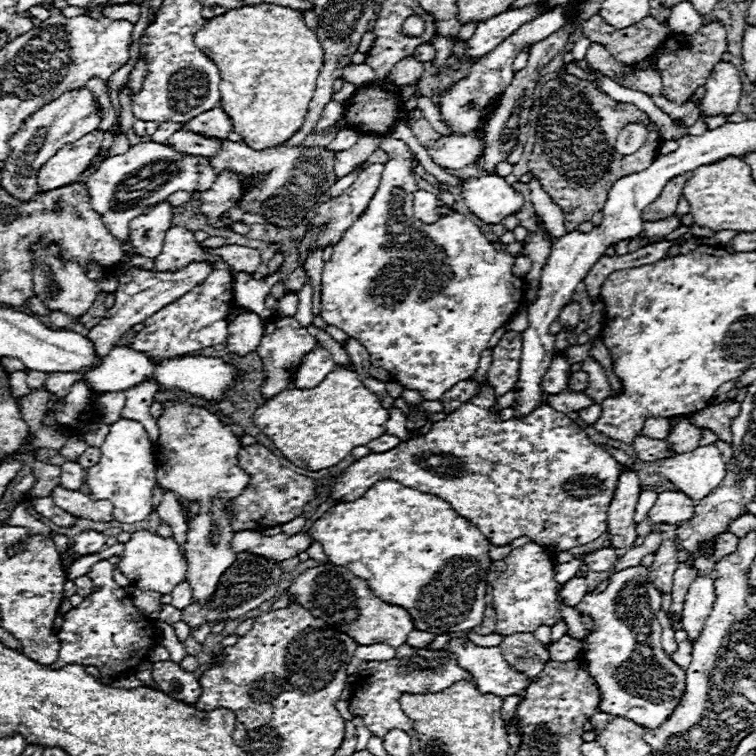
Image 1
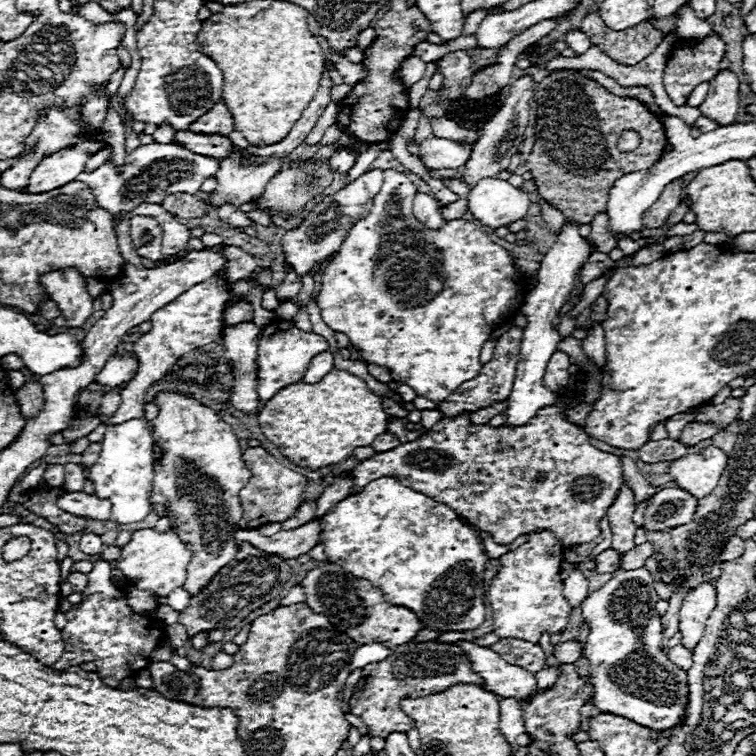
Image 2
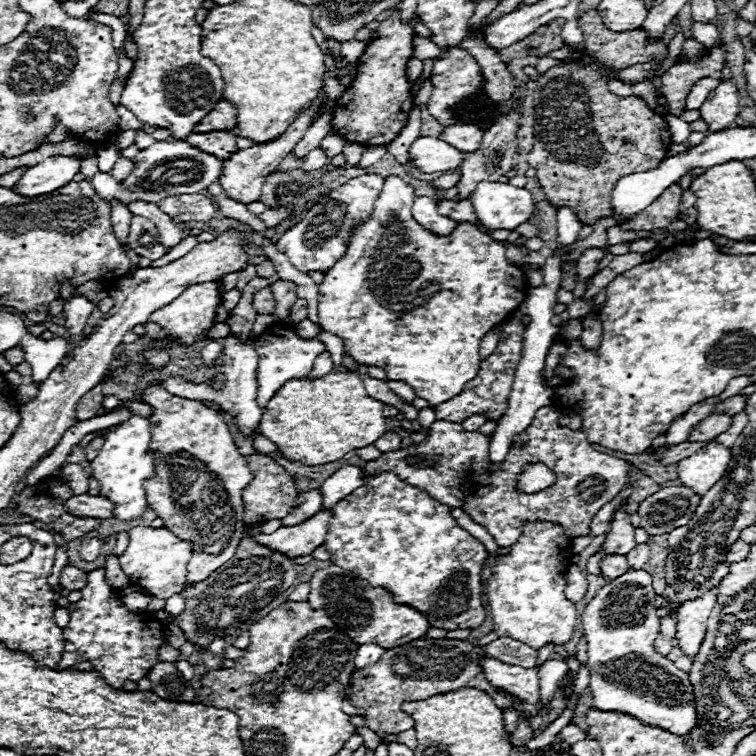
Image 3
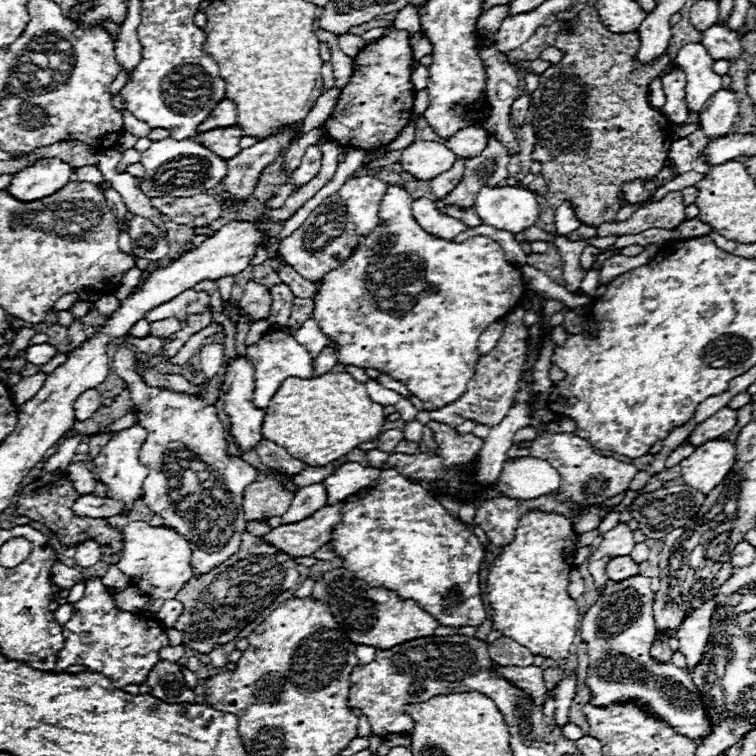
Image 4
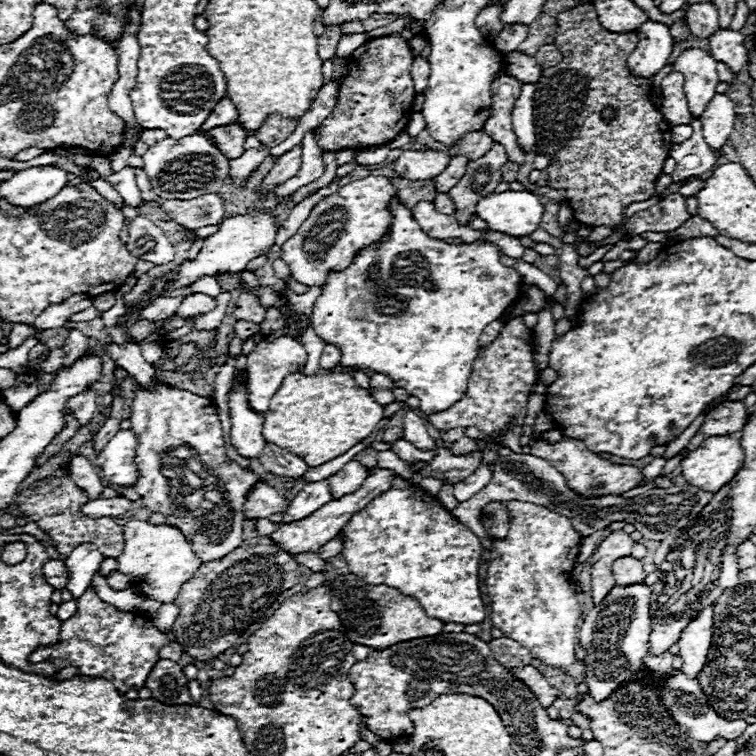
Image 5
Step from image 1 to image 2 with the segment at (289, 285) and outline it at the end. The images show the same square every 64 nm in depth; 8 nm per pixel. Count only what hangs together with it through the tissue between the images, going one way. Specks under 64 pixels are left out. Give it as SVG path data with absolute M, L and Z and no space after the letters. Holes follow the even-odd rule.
M290 272L290 274L286 274L286 278L278 284L278 288L274 292L280 302L286 302L286 300L294 300L298 296L300 288L302 288L302 282L300 282L298 274Z

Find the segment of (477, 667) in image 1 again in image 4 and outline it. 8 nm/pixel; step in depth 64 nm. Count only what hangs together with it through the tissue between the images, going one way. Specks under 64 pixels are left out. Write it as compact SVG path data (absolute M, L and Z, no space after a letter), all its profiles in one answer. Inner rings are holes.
M500 666L498 672L500 676L504 676L506 680L514 682L516 686L520 686L524 692L528 692L534 700L534 704L542 706L548 698L548 688L544 684L542 678L542 668L538 666L526 666L526 668L518 668L518 666Z

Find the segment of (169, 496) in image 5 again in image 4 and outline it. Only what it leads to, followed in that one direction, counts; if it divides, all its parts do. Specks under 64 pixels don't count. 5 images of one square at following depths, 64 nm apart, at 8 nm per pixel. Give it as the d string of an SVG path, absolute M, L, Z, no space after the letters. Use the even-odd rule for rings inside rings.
M120 346L116 350L112 370L124 382L128 382L130 398L134 402L134 408L138 410L136 422L140 422L142 428L146 428L146 444L138 452L142 464L146 464L146 468L150 468L150 474L142 482L142 500L154 514L160 514L164 518L164 524L168 528L174 528L178 534L182 534L186 540L190 540L190 544L194 544L192 566L194 566L196 574L204 574L204 572L212 570L214 566L222 564L224 560L228 560L234 552L238 552L240 536L246 530L246 520L244 520L244 512L242 512L244 490L258 478L258 472L256 472L256 468L246 464L242 458L228 456L228 452L226 452L228 442L224 436L224 426L216 414L216 408L206 404L204 398L196 398L192 394L178 394L172 390L162 390L162 388L152 388L152 386L144 384L142 378L136 376L136 372L134 372L134 354L124 346ZM186 460L200 462L202 464L200 472L186 470Z

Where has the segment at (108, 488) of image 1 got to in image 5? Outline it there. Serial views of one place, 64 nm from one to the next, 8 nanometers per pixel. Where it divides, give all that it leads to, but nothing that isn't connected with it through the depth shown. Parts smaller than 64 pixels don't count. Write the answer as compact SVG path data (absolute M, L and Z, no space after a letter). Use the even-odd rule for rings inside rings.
M120 430L98 454L98 468L102 470L102 478L114 482L118 486L132 486L138 478L134 464L136 450L136 434L132 430Z

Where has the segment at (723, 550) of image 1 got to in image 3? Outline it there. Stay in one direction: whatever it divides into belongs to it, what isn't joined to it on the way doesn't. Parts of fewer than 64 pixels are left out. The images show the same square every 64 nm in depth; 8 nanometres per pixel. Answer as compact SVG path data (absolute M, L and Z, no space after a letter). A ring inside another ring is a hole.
M736 540L736 542L730 546L730 550L728 550L728 554L726 554L726 560L728 560L728 562L746 560L748 554L750 554L750 546L748 546L746 542L742 542L742 540Z

